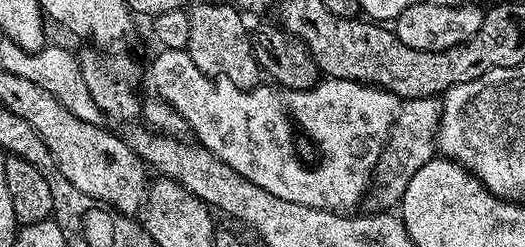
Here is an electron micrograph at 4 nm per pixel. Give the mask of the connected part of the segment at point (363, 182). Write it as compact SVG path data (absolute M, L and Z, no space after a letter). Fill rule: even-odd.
M162 49L157 53L159 55L150 67L150 79L155 87L153 90L159 99L170 104L185 119L187 128L191 132L194 130L193 138L213 155L220 157L224 165L236 169L240 177L252 181L252 185L260 185L260 189L272 193L272 197L280 197L296 205L319 207L322 211L335 213L346 213L357 208L354 206L361 195L363 198L367 194L374 167L380 161L398 116L400 100L397 95L377 85L329 77L308 89L291 91L289 94L274 85L243 89L225 81L215 81L207 72L196 69L196 61L192 61L185 50ZM290 115L298 122L299 129L312 142L318 143L318 164L315 167L305 167L298 160Z

